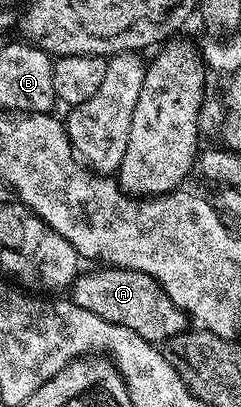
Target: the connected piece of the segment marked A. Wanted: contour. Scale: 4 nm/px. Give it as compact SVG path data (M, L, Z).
M106 267L99 272L77 275L69 287L69 298L82 309L115 325L128 326L139 337L161 344L186 331L189 321L184 312L164 294L155 279L139 271Z

